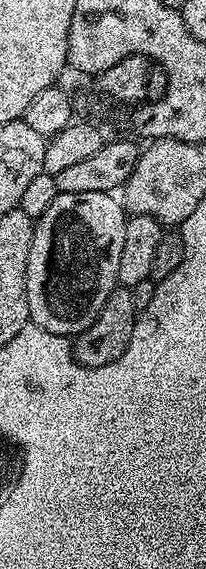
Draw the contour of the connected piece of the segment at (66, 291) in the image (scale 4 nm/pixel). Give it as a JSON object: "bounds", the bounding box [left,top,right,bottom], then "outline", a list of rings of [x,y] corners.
{"bounds":[27,190,127,336],"outline":[[[104,190],[58,193],[51,208],[47,208],[47,212],[34,221],[31,252],[27,260],[27,304],[32,325],[47,328],[47,332],[76,336],[95,324],[111,292],[119,285],[119,255],[123,253],[123,228],[127,211],[113,197],[112,193]]]}

